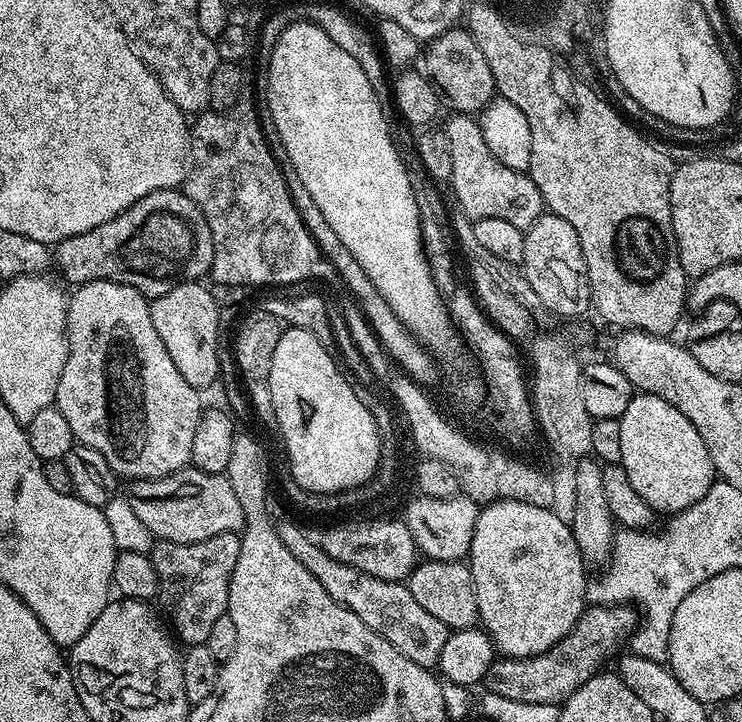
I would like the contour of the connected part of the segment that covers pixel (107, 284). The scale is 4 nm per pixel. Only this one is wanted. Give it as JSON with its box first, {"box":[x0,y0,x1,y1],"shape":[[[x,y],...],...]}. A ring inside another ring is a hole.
{"box":[54,280,202,482],"shape":[[[91,280],[79,285],[73,292],[76,293],[67,301],[68,357],[64,360],[64,369],[58,373],[54,384],[54,406],[60,411],[62,418],[66,418],[66,426],[70,426],[73,441],[98,450],[98,454],[102,454],[102,458],[115,475],[117,472],[120,476],[133,476],[134,479],[140,480],[139,482],[147,482],[179,473],[180,469],[189,463],[192,455],[192,439],[202,415],[201,393],[192,388],[190,382],[182,378],[182,374],[178,374],[178,366],[174,366],[170,354],[166,354],[166,346],[162,346],[162,338],[158,338],[158,330],[154,330],[154,322],[150,318],[149,301],[144,301],[145,293],[139,288],[133,288],[131,284],[119,284],[117,280]]]}

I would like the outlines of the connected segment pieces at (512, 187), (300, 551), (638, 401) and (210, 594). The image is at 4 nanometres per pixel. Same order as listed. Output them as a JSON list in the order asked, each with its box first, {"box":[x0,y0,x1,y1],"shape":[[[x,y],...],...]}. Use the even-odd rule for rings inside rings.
[{"box":[442,114,546,230],"shape":[[[452,114],[442,128],[442,135],[448,140],[451,165],[453,166],[450,186],[456,195],[455,207],[465,212],[475,222],[482,218],[502,218],[521,230],[526,230],[546,209],[544,199],[534,186],[527,172],[510,170],[502,166],[486,146],[479,123],[468,114]]]},{"box":[278,524,450,669],"shape":[[[296,524],[279,525],[278,531],[286,550],[290,550],[290,554],[294,554],[294,558],[298,558],[298,562],[302,562],[302,566],[306,566],[306,570],[310,570],[310,574],[314,574],[318,582],[322,582],[322,590],[326,590],[326,594],[330,594],[334,602],[346,606],[350,614],[358,614],[358,618],[362,618],[362,622],[366,622],[370,630],[386,638],[386,642],[390,642],[398,651],[406,654],[406,658],[418,662],[418,666],[431,669],[439,665],[442,646],[446,646],[450,629],[438,622],[434,614],[429,614],[414,599],[407,583],[374,578],[346,562],[330,558],[330,554],[322,551],[319,543],[313,537],[311,540]]]},{"box":[619,394,717,514],"shape":[[[647,394],[633,395],[630,406],[619,419],[622,426],[622,458],[619,465],[626,470],[631,486],[657,513],[675,514],[686,510],[692,503],[698,502],[717,479],[716,468],[712,465],[710,454],[706,450],[706,442],[690,426],[687,418],[677,408],[670,406],[657,396]]]},{"box":[150,532,240,645],"shape":[[[223,532],[214,538],[199,540],[197,544],[169,544],[160,542],[150,552],[150,559],[160,583],[158,600],[164,603],[175,635],[185,640],[185,645],[207,644],[210,630],[218,618],[226,615],[230,578],[234,562],[240,553],[240,537],[234,532]]]}]

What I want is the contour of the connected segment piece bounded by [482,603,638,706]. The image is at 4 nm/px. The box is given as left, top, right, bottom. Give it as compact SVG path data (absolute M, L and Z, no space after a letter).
M627 603L585 607L570 634L566 634L566 638L559 640L550 650L530 658L509 656L493 660L490 670L484 675L483 687L502 698L514 698L516 702L559 706L570 698L570 694L574 694L574 690L578 690L578 686L597 675L607 665L604 663L621 651L620 647L625 647L637 627L637 609Z

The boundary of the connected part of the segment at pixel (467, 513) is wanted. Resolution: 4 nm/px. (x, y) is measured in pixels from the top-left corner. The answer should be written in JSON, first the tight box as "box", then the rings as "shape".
{"box":[402,494,478,561],"shape":[[[419,494],[413,497],[413,500],[405,506],[402,519],[414,538],[417,553],[429,560],[463,561],[472,548],[474,526],[478,515],[476,501],[463,494],[451,496],[449,500]]]}

